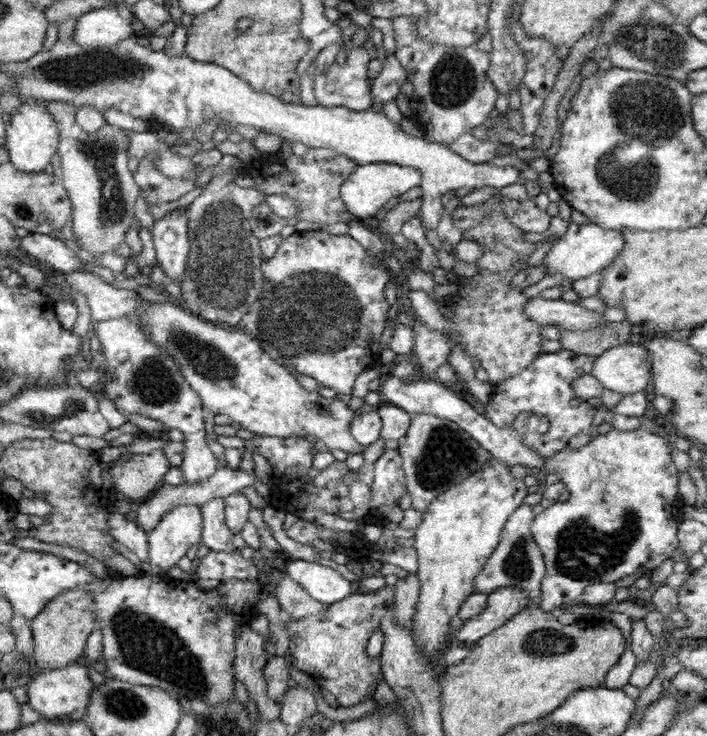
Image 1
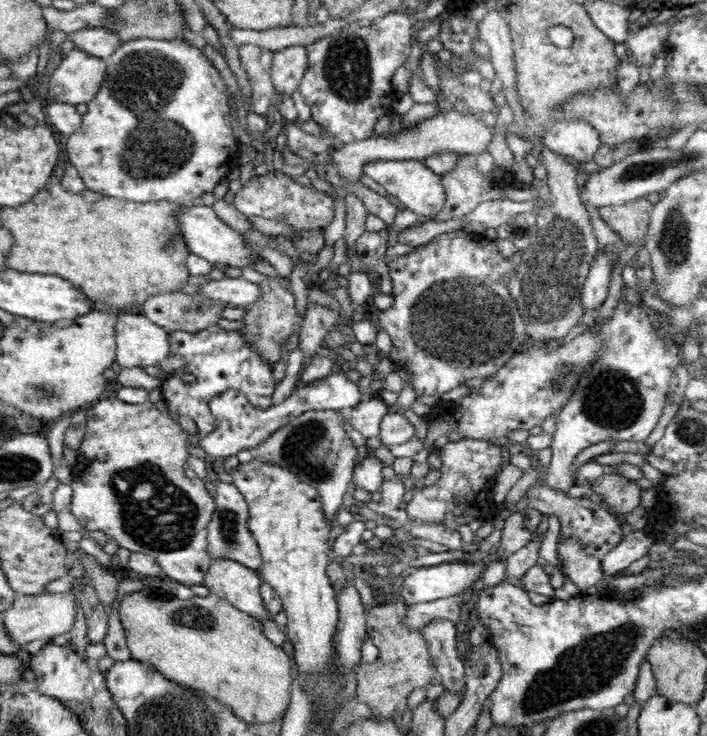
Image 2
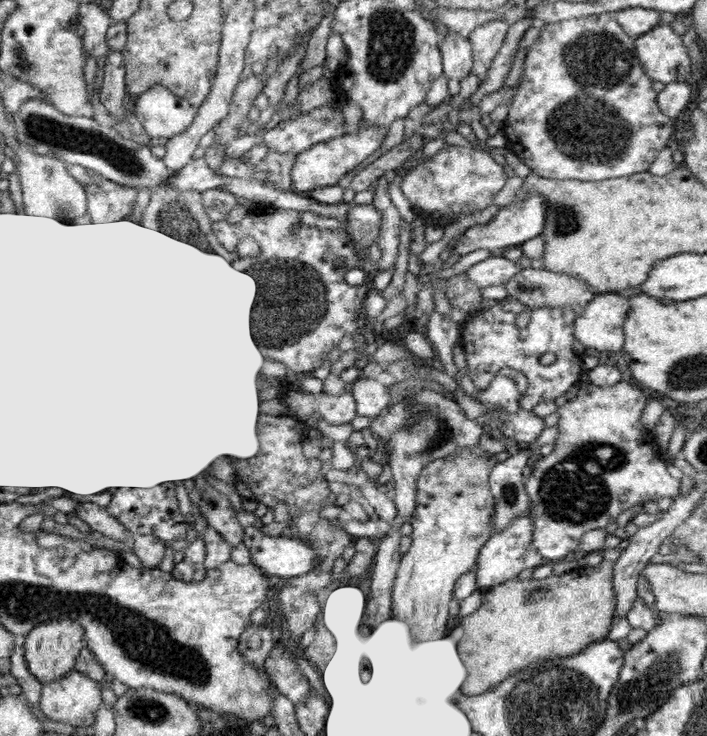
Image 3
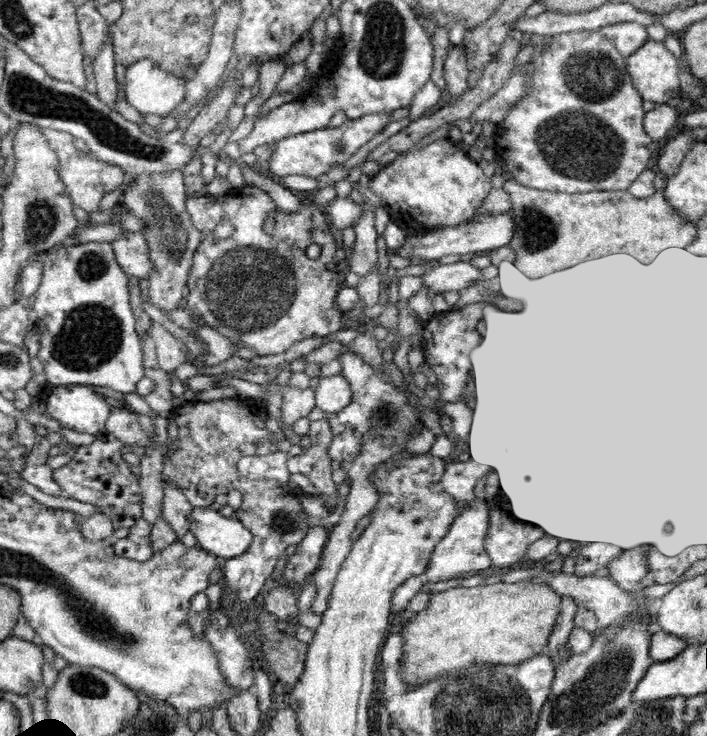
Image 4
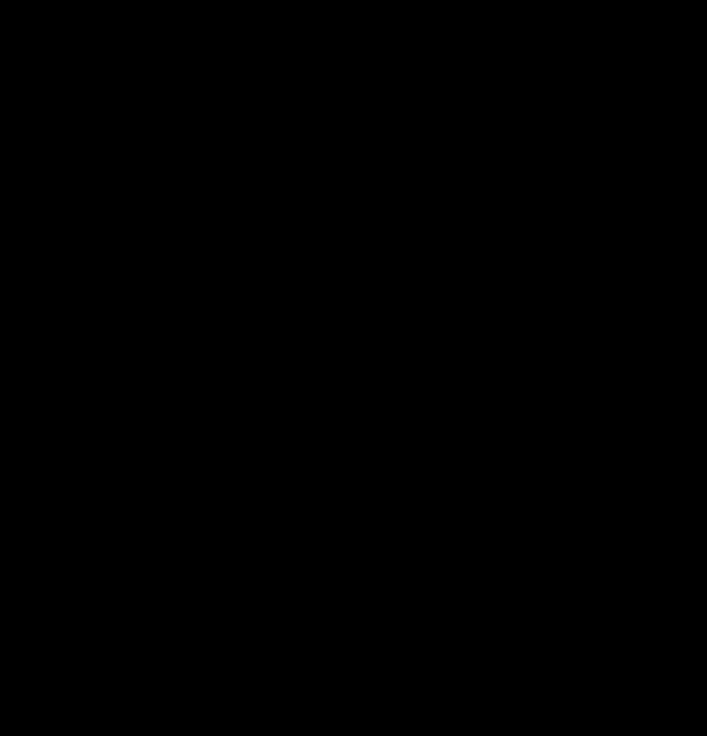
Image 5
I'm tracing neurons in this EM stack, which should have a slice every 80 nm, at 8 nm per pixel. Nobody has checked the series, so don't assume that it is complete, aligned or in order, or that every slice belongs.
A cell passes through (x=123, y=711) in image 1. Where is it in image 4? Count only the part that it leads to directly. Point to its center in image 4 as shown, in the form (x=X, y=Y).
(x=88, y=706)

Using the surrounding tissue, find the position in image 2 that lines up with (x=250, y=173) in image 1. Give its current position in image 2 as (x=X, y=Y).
(x=539, y=185)

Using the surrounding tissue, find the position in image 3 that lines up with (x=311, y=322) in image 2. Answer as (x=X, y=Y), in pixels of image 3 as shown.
(x=425, y=299)

